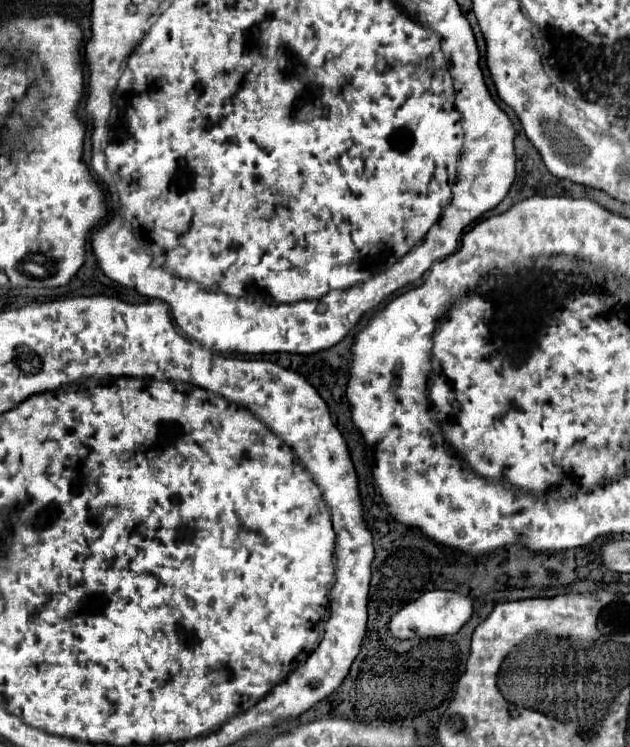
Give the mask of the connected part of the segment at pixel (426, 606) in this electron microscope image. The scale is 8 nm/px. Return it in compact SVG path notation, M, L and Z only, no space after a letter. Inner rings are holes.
M428 591L420 595L416 601L406 603L400 611L396 611L390 619L390 635L396 639L426 639L426 637L442 637L454 635L472 615L472 599L454 591Z

